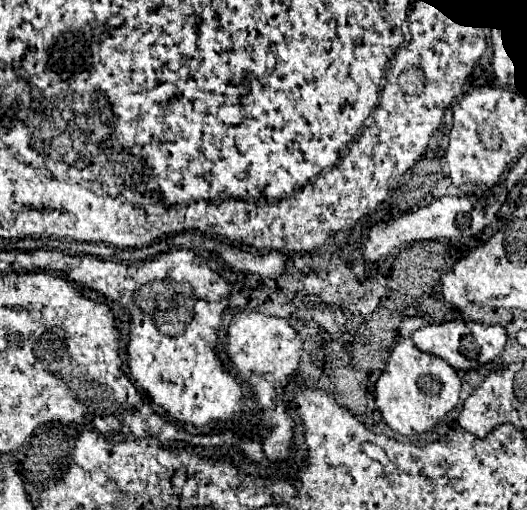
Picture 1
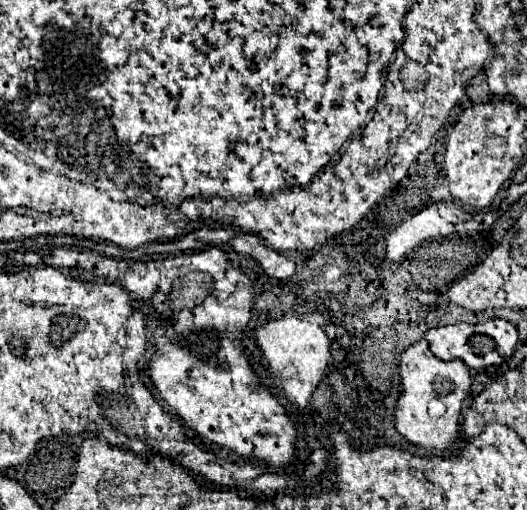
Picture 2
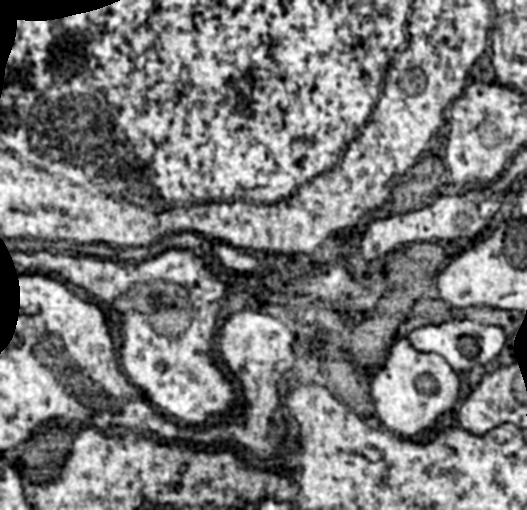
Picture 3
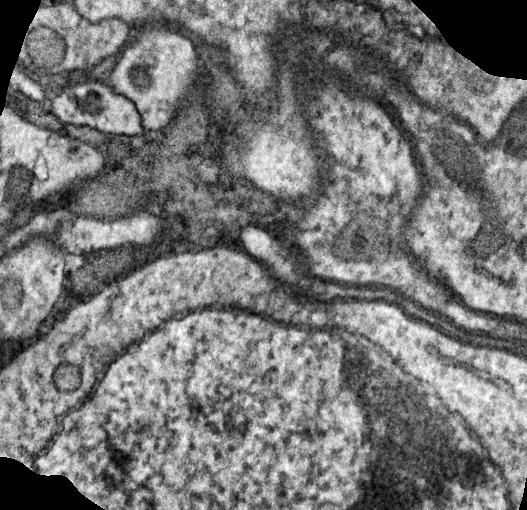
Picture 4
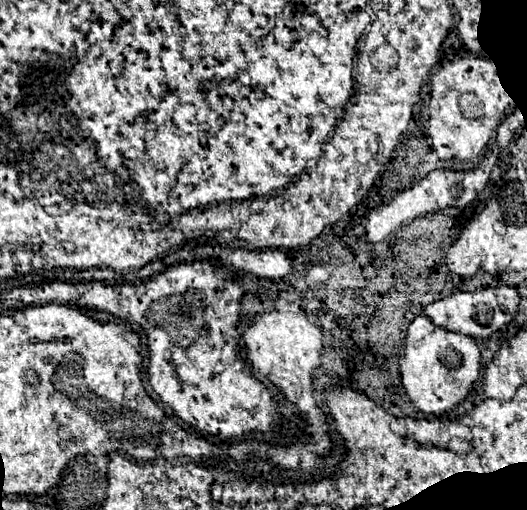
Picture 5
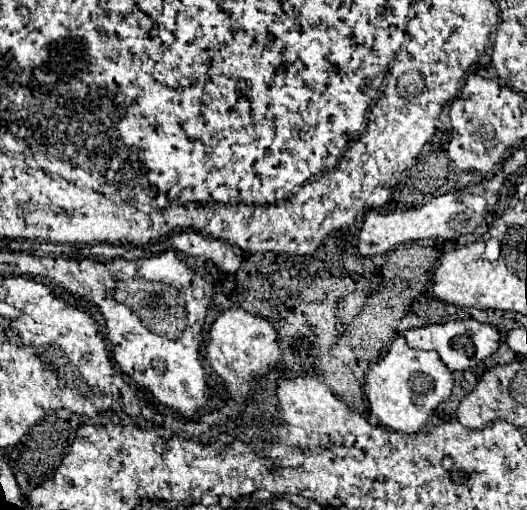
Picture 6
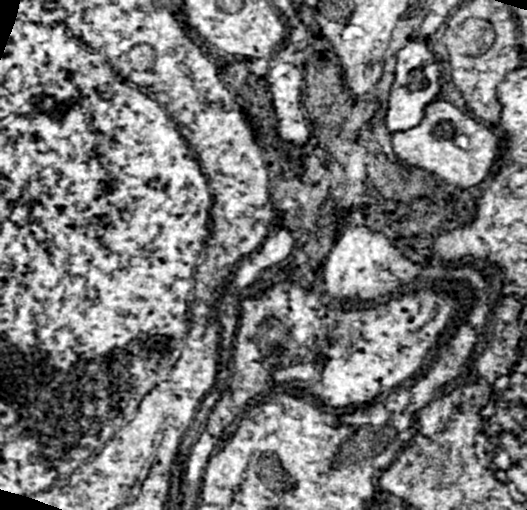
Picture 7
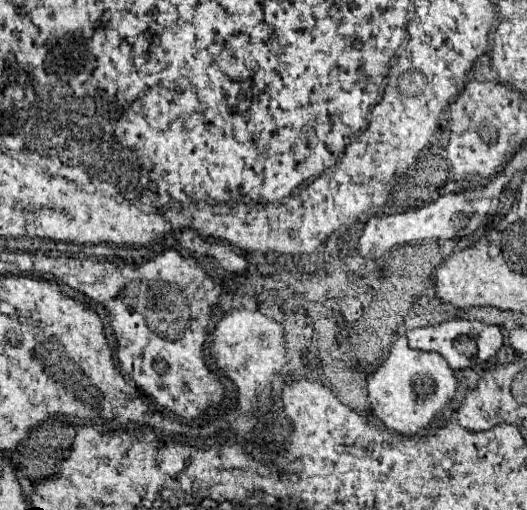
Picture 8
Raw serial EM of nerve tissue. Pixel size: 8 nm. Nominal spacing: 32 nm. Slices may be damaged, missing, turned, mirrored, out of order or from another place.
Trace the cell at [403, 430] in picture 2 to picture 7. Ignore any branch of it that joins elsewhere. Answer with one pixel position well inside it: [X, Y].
[428, 146]

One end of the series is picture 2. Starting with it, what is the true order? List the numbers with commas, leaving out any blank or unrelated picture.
2, 7, 4, 5, 1, 3, 8, 6

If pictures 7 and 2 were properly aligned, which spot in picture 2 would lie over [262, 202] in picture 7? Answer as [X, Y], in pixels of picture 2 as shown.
[313, 237]

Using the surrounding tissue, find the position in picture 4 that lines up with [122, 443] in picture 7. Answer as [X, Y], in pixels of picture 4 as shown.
[453, 395]

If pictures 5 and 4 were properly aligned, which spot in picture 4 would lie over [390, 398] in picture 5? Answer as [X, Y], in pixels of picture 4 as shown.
[215, 70]

